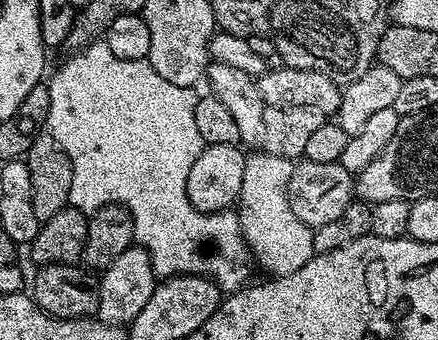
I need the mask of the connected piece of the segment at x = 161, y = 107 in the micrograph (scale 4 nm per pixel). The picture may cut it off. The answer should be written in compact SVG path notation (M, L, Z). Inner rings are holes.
M103 42L89 44L85 48L74 51L70 56L73 57L54 74L53 81L48 81L51 106L44 123L44 127L55 138L55 142L64 150L71 162L69 204L86 214L98 212L100 208L105 208L109 204L119 204L122 208L126 208L133 220L134 241L144 248L145 253L151 258L153 272L157 277L205 276L213 281L222 293L236 292L250 279L249 264L251 268L249 247L243 238L243 230L236 211L200 212L195 210L195 206L191 206L191 202L187 198L187 174L191 174L191 162L195 162L195 158L199 158L203 147L201 135L195 126L195 106L199 99L198 93L193 88L175 86L171 82L167 82L167 78L159 78L159 74L155 74L155 70L149 65L148 59L124 60L123 58L115 58L115 54L111 54L111 50Z

